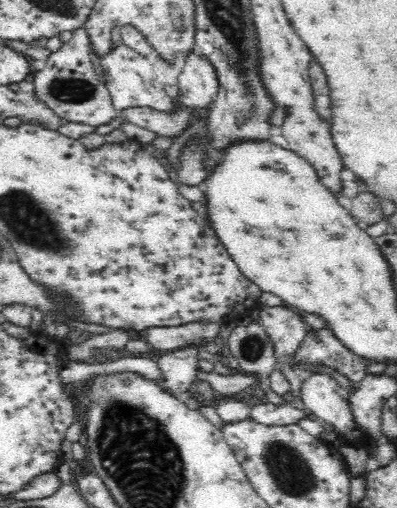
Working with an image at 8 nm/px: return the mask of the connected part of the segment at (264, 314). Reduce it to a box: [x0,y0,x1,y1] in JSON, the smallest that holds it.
[257,307,310,397]

